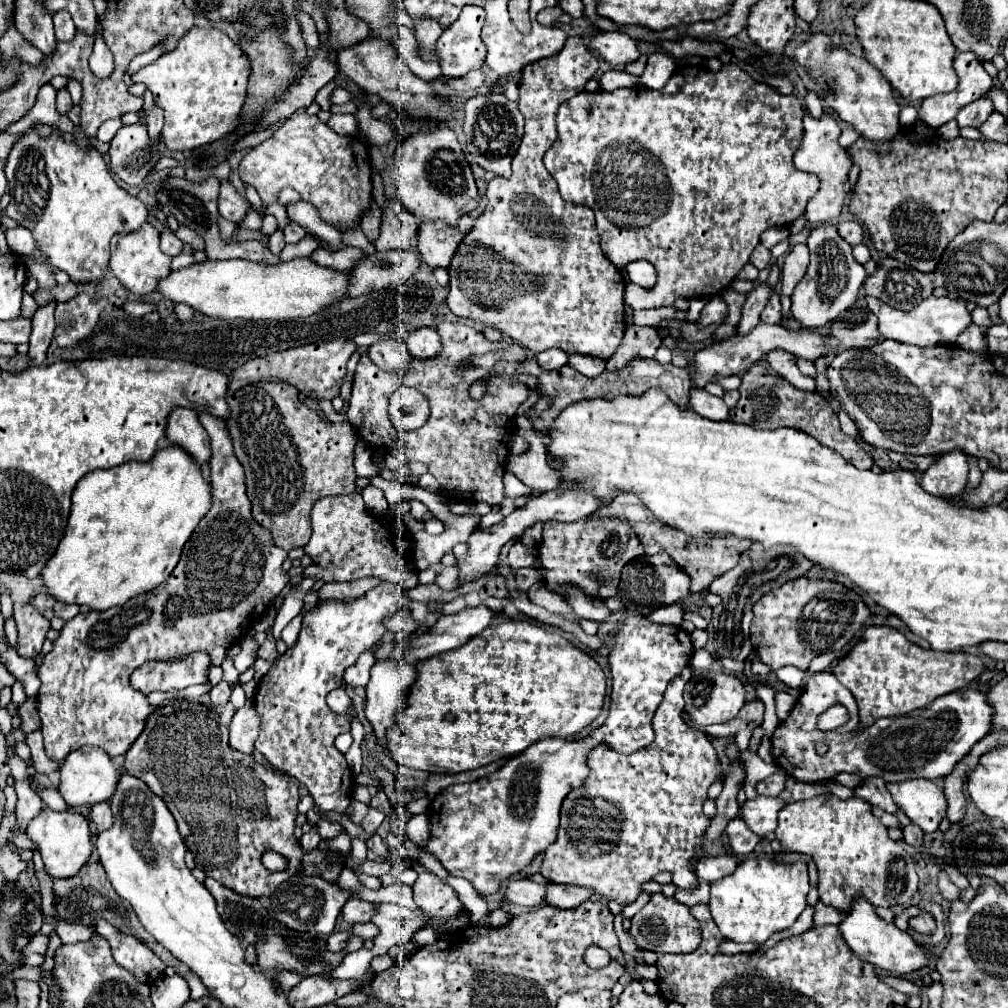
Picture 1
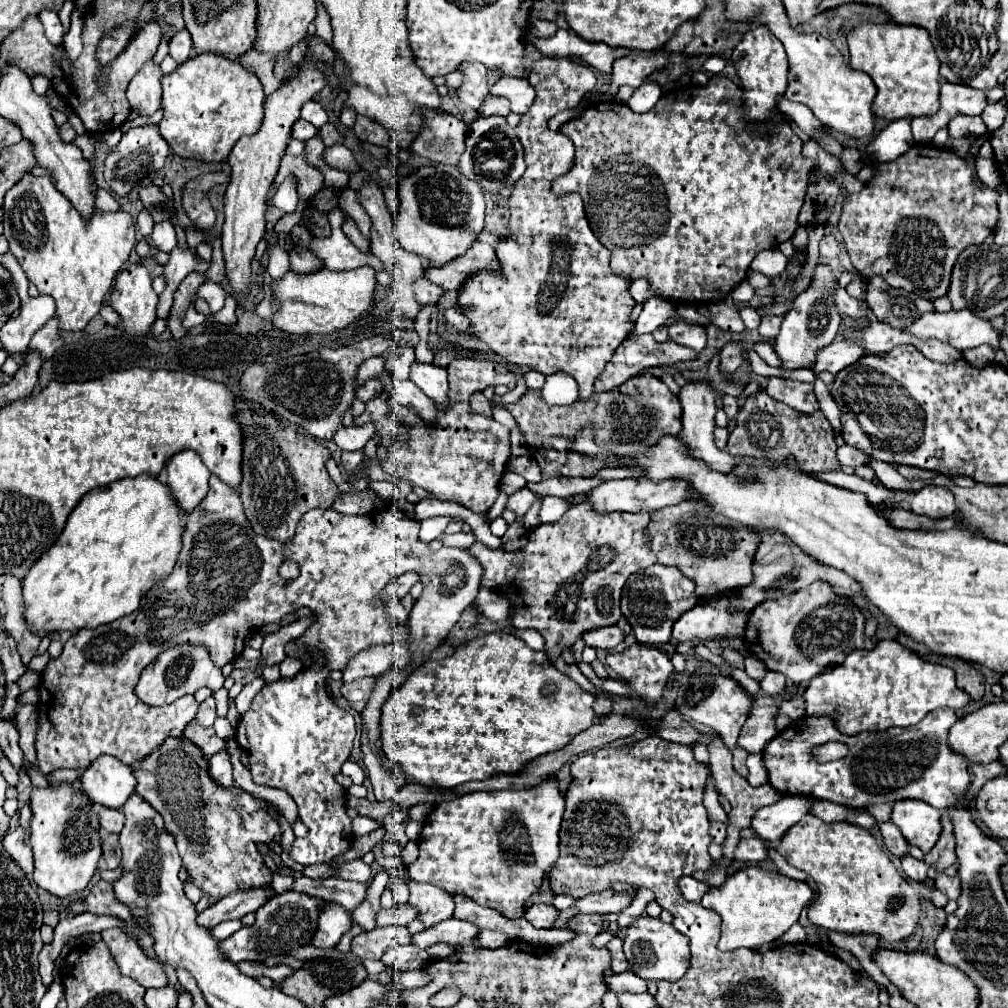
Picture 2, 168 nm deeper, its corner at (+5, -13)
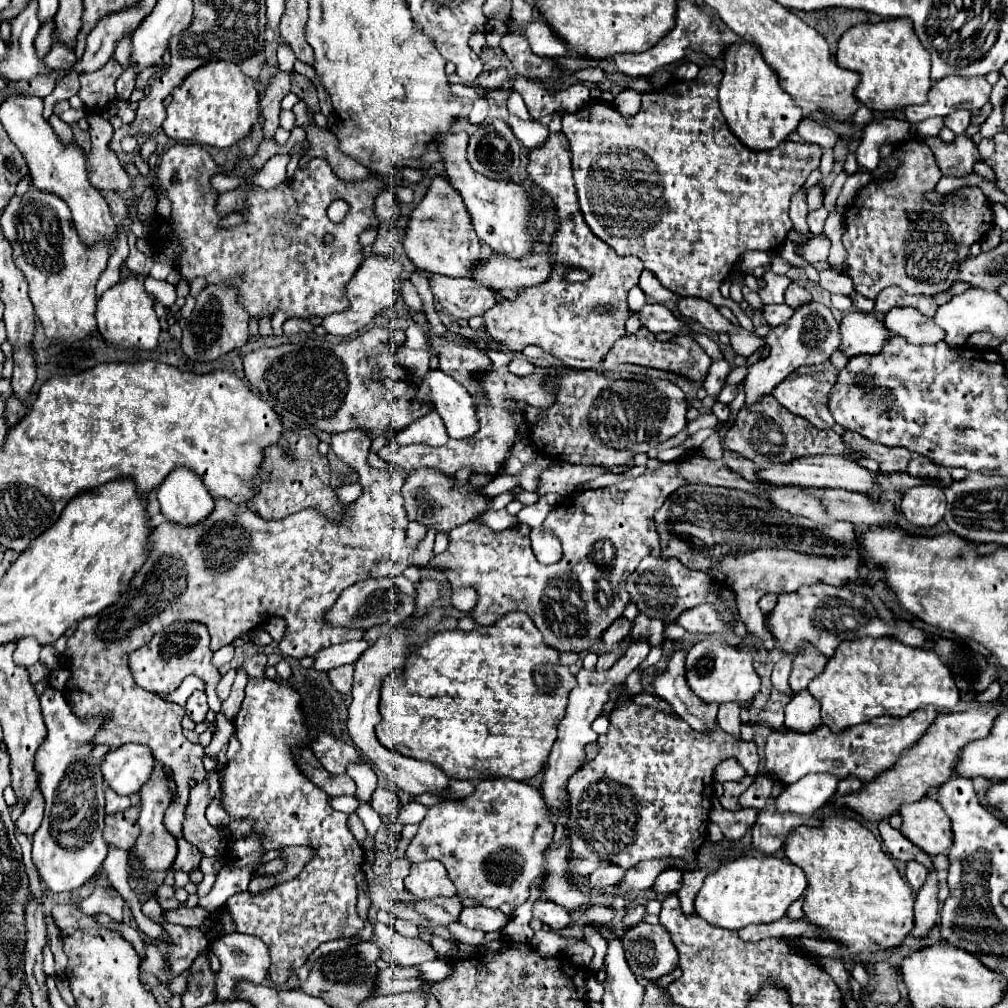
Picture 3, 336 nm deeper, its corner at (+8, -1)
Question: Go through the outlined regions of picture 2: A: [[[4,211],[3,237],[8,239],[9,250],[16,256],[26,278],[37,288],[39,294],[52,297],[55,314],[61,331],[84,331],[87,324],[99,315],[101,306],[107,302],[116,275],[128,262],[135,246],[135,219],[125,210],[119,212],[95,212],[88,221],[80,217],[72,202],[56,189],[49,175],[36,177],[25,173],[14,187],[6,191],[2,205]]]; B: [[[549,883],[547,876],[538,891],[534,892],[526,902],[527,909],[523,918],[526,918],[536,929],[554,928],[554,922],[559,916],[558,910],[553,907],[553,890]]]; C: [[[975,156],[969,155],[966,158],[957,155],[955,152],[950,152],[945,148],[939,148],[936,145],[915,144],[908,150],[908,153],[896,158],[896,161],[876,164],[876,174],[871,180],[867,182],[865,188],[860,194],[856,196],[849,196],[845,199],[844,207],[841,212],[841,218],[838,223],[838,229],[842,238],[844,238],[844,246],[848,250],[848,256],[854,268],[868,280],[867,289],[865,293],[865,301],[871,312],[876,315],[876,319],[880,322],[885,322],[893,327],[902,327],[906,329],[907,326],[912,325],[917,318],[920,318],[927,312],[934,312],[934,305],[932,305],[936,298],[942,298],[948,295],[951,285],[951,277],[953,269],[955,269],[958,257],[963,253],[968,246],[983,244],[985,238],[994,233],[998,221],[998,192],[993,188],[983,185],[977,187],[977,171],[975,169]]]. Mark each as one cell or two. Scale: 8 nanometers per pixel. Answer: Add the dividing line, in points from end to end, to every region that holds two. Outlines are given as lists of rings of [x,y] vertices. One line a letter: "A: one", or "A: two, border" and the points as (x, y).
A: one
B: two, border (552, 906), (541, 902), (532, 903), (527, 907)
C: two, border (868, 280), (875, 276), (880, 276), (893, 288), (905, 289), (931, 302)

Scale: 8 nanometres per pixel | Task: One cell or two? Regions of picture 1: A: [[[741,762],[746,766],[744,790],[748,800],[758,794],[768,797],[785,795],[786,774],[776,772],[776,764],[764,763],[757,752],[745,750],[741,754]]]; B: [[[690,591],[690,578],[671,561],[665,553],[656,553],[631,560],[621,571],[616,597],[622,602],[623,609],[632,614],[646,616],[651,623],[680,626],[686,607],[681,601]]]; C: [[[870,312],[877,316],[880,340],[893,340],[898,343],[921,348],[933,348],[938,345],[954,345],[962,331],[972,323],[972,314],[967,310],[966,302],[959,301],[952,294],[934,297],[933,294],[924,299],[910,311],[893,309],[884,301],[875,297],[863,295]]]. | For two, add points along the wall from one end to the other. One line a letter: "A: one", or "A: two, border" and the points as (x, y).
A: two, border (776, 772), (767, 776), (755, 786), (755, 790), (758, 793)
B: two, border (680, 601), (657, 608), (654, 607), (645, 615)
C: one

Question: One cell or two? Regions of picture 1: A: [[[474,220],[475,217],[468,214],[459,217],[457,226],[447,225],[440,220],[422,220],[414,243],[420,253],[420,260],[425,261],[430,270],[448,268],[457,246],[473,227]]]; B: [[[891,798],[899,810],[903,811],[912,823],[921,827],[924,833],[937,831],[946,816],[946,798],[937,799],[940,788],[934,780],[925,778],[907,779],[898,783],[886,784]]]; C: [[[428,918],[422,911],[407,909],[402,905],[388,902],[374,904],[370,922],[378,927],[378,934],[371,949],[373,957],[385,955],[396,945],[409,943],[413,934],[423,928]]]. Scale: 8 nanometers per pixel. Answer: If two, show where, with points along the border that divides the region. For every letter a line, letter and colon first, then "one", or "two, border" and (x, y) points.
A: one
B: one
C: one

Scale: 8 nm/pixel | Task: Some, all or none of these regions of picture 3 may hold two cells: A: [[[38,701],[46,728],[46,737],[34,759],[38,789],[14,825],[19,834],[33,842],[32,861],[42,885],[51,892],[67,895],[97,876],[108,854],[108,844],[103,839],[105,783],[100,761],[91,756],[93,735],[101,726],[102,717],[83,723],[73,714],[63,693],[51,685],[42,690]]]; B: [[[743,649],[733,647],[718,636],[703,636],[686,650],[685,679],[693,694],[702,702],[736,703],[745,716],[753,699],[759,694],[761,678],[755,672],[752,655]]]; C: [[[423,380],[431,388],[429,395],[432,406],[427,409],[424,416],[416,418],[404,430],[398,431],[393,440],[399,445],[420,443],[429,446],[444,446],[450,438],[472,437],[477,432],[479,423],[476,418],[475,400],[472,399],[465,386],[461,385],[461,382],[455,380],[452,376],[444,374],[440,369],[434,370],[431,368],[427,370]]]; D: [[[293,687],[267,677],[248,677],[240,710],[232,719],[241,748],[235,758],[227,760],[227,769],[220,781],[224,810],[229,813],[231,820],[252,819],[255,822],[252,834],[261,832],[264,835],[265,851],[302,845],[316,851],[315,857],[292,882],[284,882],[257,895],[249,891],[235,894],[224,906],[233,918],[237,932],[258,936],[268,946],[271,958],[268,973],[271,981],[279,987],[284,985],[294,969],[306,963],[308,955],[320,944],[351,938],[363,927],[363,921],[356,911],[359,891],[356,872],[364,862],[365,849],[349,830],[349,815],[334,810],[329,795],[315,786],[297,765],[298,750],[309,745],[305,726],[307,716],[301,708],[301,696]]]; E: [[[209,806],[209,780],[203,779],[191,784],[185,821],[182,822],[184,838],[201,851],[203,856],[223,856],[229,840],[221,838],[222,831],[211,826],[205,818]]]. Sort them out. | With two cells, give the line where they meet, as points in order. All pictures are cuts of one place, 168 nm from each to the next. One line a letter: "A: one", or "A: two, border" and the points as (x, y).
A: two, border (38, 789), (43, 798), (43, 814), (31, 839)
B: one
C: two, border (432, 406), (438, 413), (445, 426), (446, 433), (450, 437)
D: one
E: one

